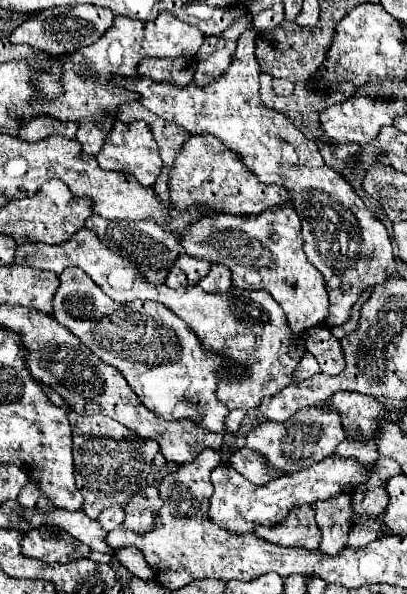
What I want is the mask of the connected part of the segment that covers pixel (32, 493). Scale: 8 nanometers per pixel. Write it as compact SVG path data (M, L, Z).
M29 478L29 484L25 486L25 490L21 490L21 494L19 494L19 504L21 506L25 506L25 508L33 508L33 510L41 510L41 508L37 508L37 498L43 498L43 496L39 496L39 490L33 486L33 478Z

